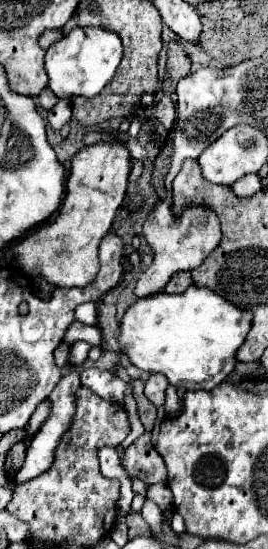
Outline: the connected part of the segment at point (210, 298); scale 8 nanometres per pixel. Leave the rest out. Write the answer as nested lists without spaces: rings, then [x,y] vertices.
[[[191,285],[179,295],[153,293],[137,299],[119,323],[117,341],[121,355],[137,369],[163,373],[175,387],[211,391],[233,371],[235,351],[245,341],[249,327],[249,311],[233,307],[209,289]]]

